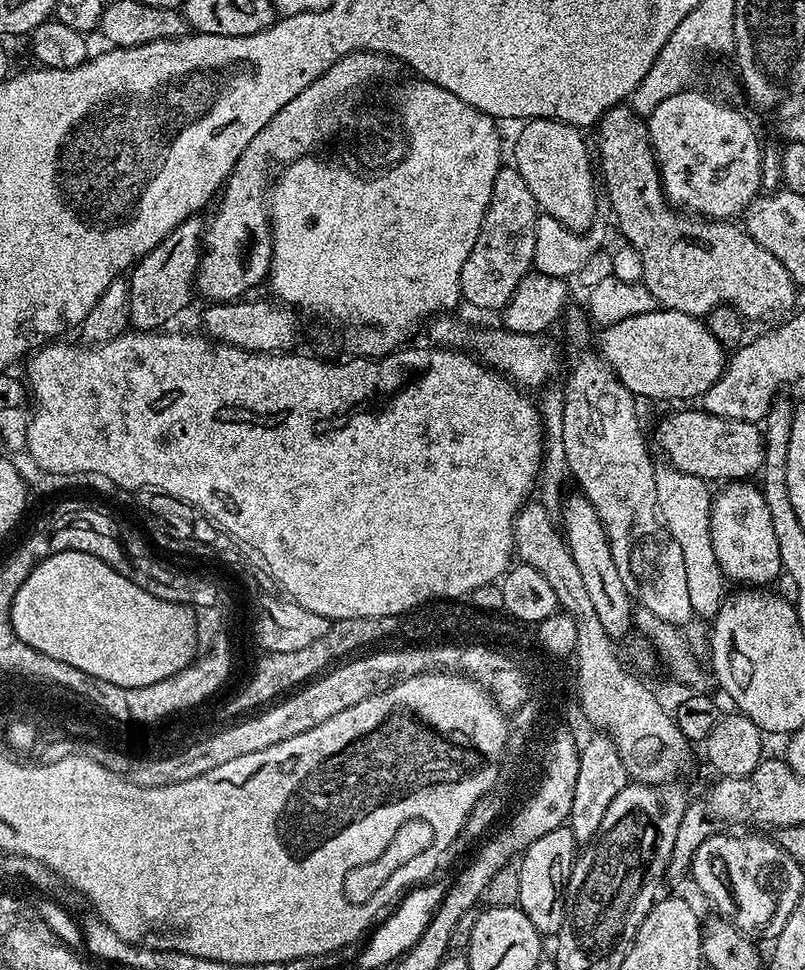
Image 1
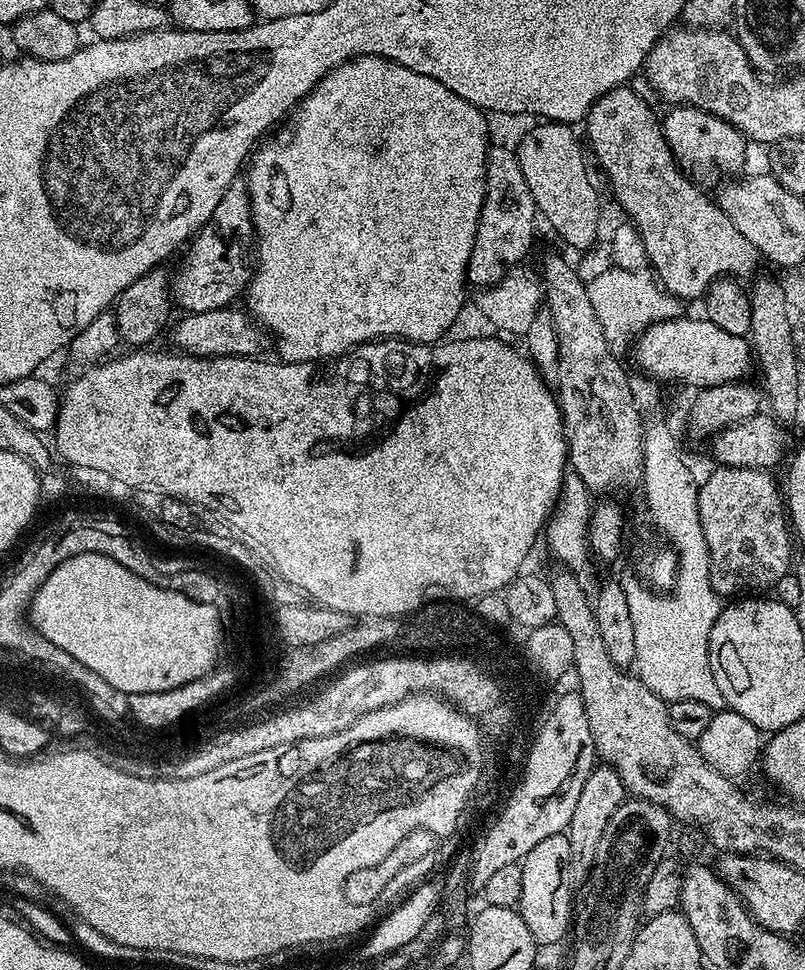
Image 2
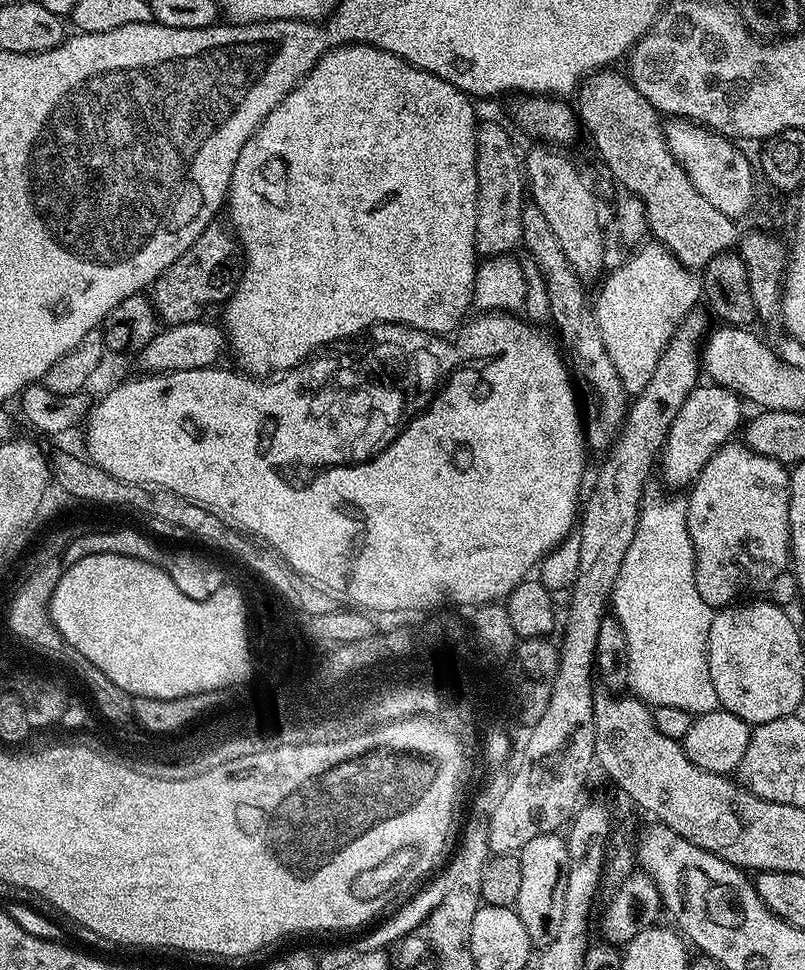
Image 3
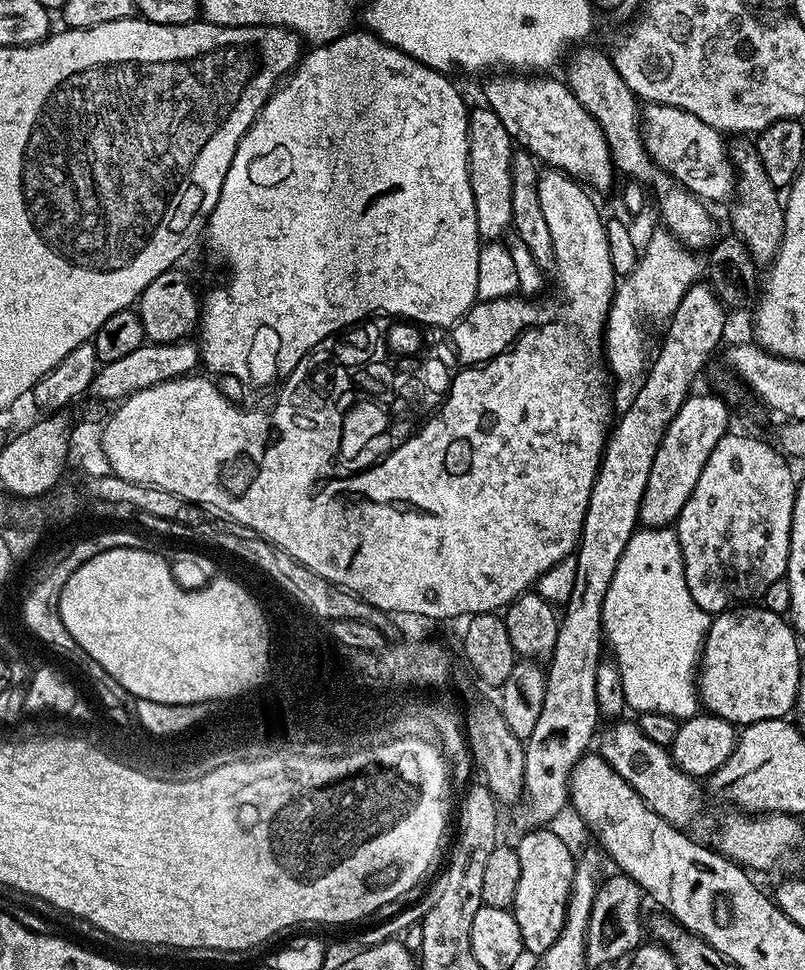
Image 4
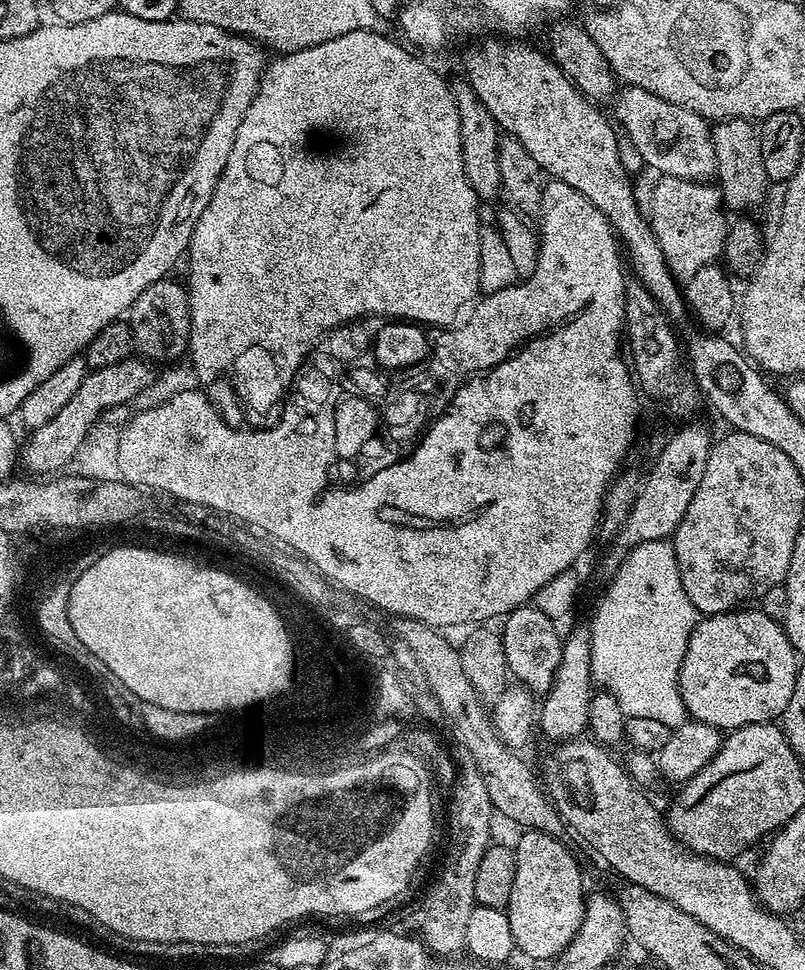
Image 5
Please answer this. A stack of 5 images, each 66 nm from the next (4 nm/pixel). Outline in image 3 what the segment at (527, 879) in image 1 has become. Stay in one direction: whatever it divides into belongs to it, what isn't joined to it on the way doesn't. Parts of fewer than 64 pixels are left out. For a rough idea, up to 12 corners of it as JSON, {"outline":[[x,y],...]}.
{"outline":[[539,836],[519,853],[514,905],[533,945],[554,942],[566,899],[568,841]]}

